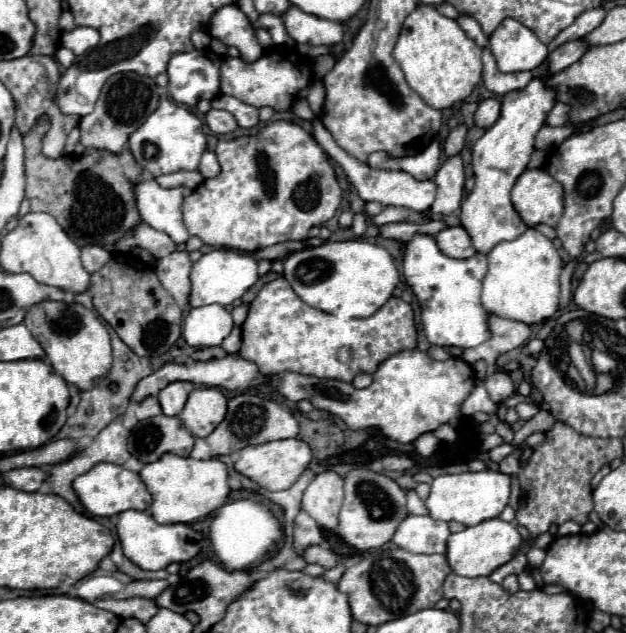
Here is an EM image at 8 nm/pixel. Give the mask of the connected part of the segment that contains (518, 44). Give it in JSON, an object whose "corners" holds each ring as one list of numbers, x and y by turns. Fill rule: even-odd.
{"corners":[[503,19,489,37,489,49,503,73,533,71,549,55,547,45,543,45,531,29,515,19]]}

